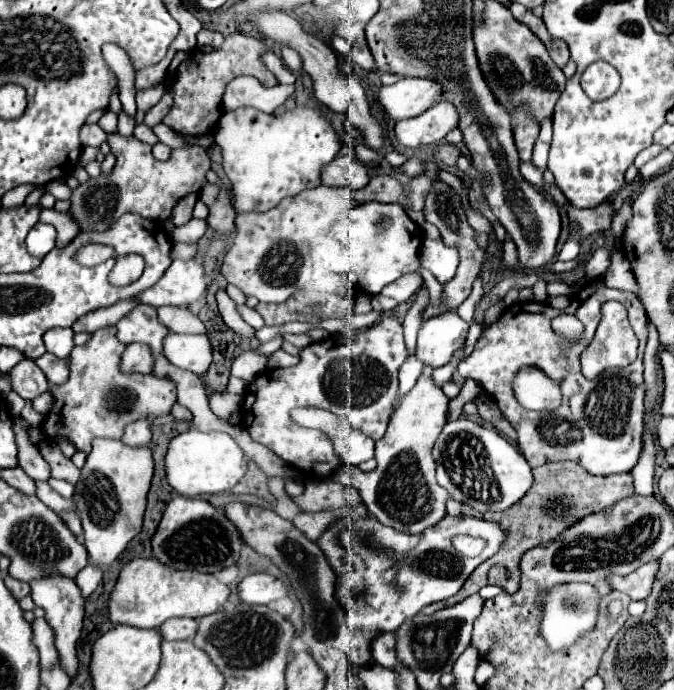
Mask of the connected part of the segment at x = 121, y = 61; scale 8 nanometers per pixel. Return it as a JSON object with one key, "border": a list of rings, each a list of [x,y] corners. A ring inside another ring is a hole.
{"border":[[[111,43],[103,47],[103,57],[105,57],[107,65],[119,77],[119,85],[121,85],[119,99],[123,103],[123,109],[127,111],[129,117],[135,119],[135,113],[137,113],[137,103],[135,103],[135,71],[133,71],[133,65],[131,65],[129,57],[125,55],[123,49],[119,49],[117,45],[111,45]]]}

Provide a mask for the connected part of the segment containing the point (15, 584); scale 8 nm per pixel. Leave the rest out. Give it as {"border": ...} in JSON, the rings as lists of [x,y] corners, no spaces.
{"border":[[[5,575],[5,585],[11,589],[11,593],[17,601],[21,601],[23,597],[29,595],[29,583],[23,583],[23,581],[17,581],[17,579]]]}

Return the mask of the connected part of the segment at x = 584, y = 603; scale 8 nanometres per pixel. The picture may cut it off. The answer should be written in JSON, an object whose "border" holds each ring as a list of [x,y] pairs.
{"border":[[[565,583],[555,587],[541,587],[537,597],[537,607],[541,609],[539,635],[545,639],[551,651],[561,651],[575,645],[587,631],[595,629],[599,615],[601,595],[589,583]]]}

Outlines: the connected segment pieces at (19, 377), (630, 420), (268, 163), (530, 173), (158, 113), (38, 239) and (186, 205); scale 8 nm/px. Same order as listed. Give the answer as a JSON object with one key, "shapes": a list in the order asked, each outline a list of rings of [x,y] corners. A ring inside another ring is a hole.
{"shapes":[[[[23,359],[21,363],[17,363],[11,371],[11,385],[13,389],[19,393],[19,397],[23,397],[25,401],[33,401],[35,397],[39,397],[41,393],[47,391],[49,383],[43,375],[43,371],[39,371],[39,367],[35,365],[33,359]]],[[[601,279],[587,283],[579,293],[573,295],[569,313],[583,321],[585,331],[581,341],[569,343],[551,331],[551,321],[557,317],[557,311],[547,303],[525,301],[515,303],[505,309],[501,319],[493,323],[475,343],[473,353],[459,363],[461,377],[473,377],[487,395],[499,405],[503,417],[517,431],[517,443],[531,467],[539,467],[553,461],[577,461],[587,471],[595,475],[627,473],[631,471],[641,455],[641,417],[643,417],[643,365],[639,351],[637,359],[621,369],[609,369],[597,379],[585,379],[579,365],[579,355],[591,341],[591,335],[601,319],[601,307],[605,301],[621,301],[629,311],[631,327],[639,339],[639,347],[647,343],[647,315],[641,301],[631,291],[609,289]],[[535,365],[548,377],[557,381],[563,391],[563,403],[553,413],[535,413],[521,409],[513,397],[511,383],[515,373],[525,367]]],[[[299,105],[281,115],[267,115],[255,109],[235,109],[223,115],[219,131],[215,131],[215,143],[223,153],[223,169],[231,181],[233,207],[243,211],[269,211],[281,199],[299,195],[305,189],[315,189],[321,185],[321,169],[331,163],[341,149],[341,139],[335,127],[313,107]]],[[[529,161],[529,163],[521,163],[521,175],[531,183],[531,185],[535,185],[535,187],[545,187],[545,179],[543,179],[543,173],[537,169],[537,167],[533,167],[533,163]]],[[[167,81],[167,91],[165,91],[165,95],[163,95],[163,99],[155,105],[155,107],[151,107],[149,111],[147,111],[147,115],[145,115],[145,119],[143,119],[143,125],[147,125],[147,127],[155,127],[157,123],[161,123],[161,119],[167,115],[167,111],[171,109],[171,105],[173,105],[173,97],[171,97],[171,93],[169,93],[169,83],[171,81]]],[[[37,223],[31,233],[27,235],[27,251],[33,255],[33,257],[39,257],[43,259],[53,247],[55,247],[55,227],[53,225],[45,225],[45,223]]],[[[191,193],[183,198],[183,201],[173,209],[173,215],[171,215],[173,225],[185,225],[187,221],[193,219],[193,207],[198,199],[197,193]]]]}

